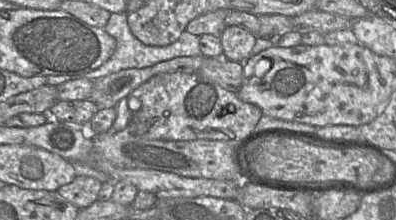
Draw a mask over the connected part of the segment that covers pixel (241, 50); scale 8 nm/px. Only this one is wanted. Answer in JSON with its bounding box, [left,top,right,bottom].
[220,26,257,63]

